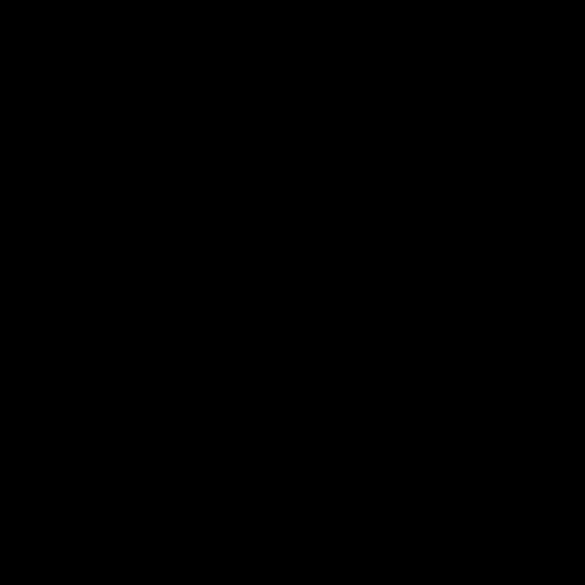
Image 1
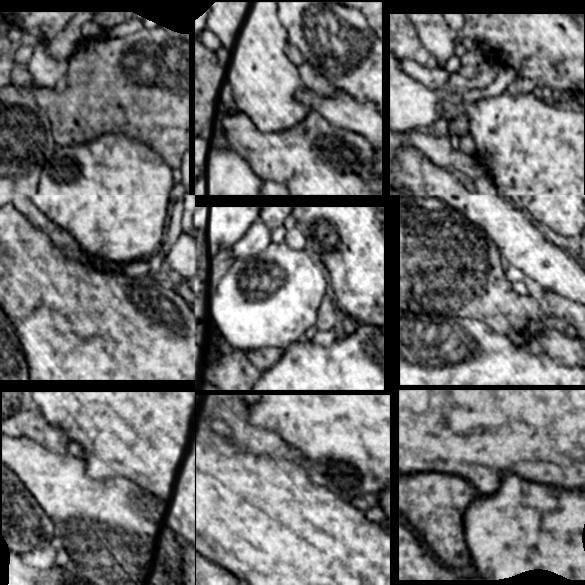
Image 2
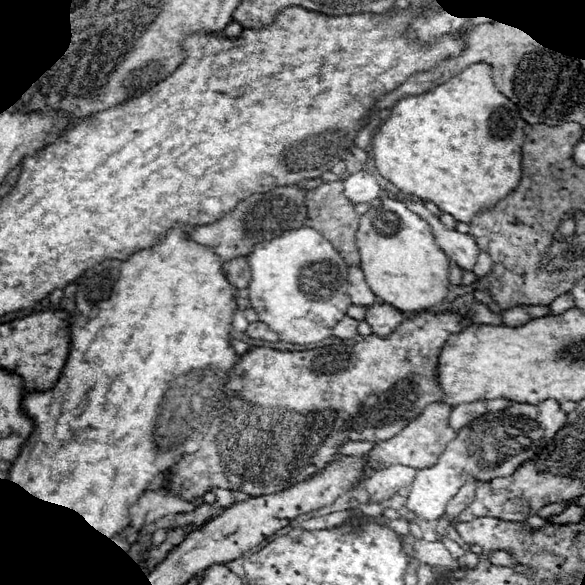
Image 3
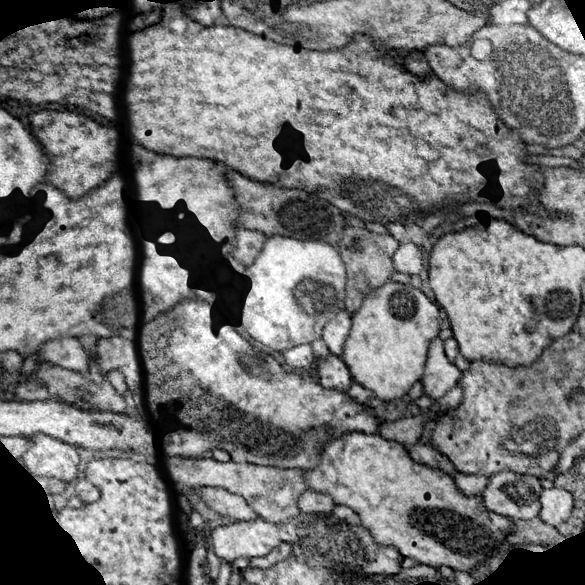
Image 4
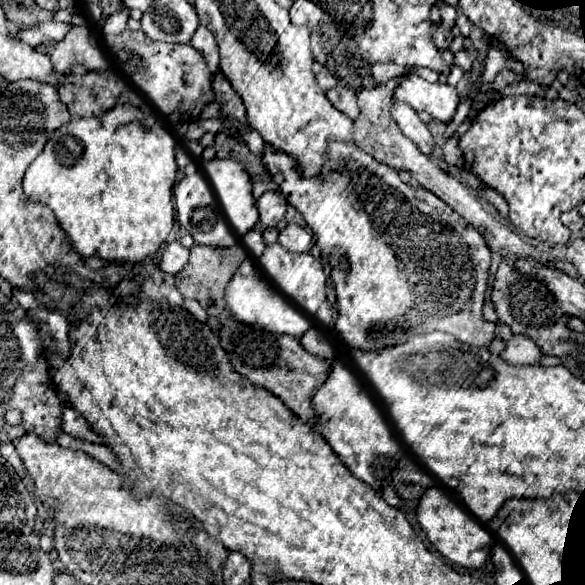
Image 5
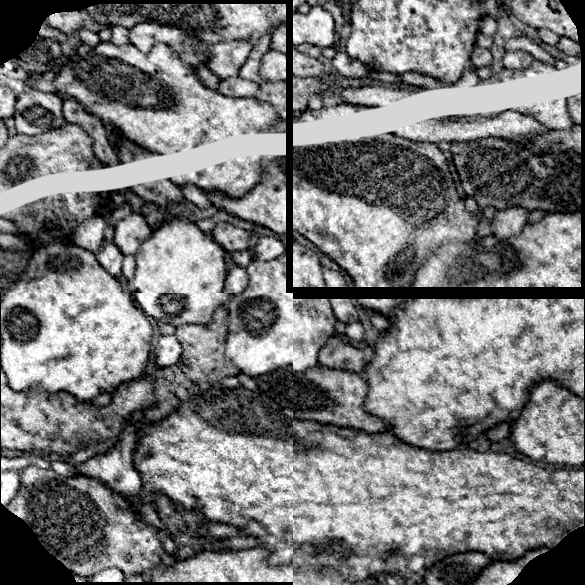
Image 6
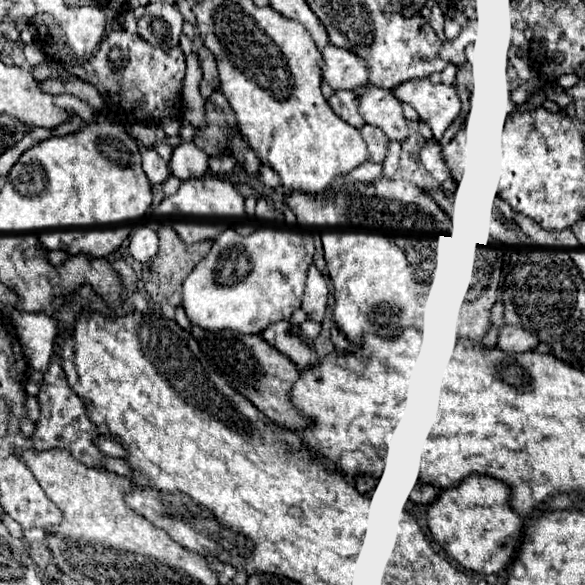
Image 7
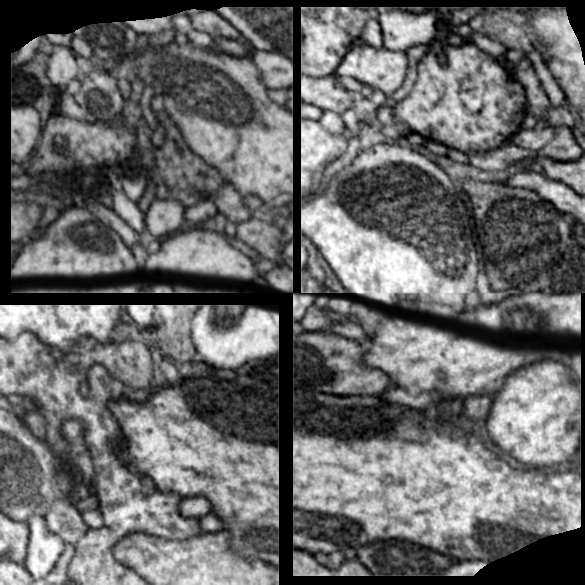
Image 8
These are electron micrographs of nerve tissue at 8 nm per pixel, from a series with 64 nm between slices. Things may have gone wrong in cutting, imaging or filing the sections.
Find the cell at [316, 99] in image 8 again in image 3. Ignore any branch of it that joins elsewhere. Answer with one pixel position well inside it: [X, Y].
[386, 482]

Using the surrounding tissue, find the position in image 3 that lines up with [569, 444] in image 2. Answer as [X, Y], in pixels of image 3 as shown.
[47, 490]

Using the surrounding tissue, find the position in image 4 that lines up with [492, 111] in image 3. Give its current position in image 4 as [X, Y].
[557, 293]

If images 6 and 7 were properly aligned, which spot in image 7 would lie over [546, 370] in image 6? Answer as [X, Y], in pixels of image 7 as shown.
[491, 463]

